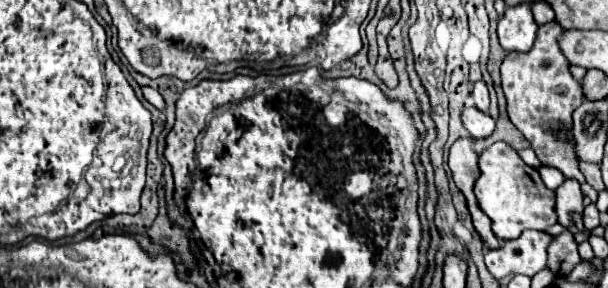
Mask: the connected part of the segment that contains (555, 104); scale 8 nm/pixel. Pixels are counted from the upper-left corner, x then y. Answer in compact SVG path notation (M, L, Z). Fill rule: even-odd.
M548 22L538 28L538 38L530 52L510 52L502 62L502 90L506 96L508 118L530 142L542 166L558 168L564 178L574 178L582 184L585 178L578 170L568 130L572 130L572 112L584 102L584 96L580 82L572 78L568 60L558 48L562 32L558 22Z

